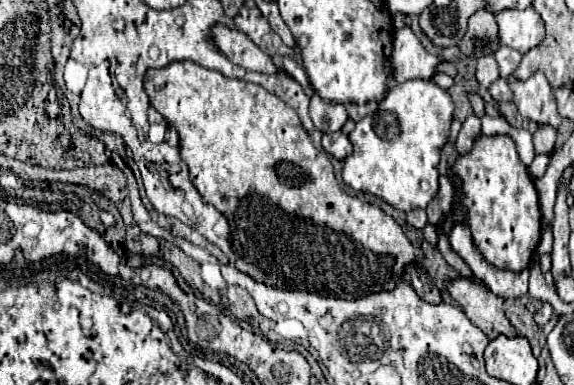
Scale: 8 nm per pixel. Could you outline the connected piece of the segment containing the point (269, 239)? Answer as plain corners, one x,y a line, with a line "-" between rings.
176,61
170,63
164,69
150,69
144,79
146,93
150,97
152,107
178,131
180,135
180,155
182,161
188,165
190,171
190,181
202,195
202,199
210,205
214,205
230,223
230,243
236,253
236,269
250,275
254,281
264,283
268,287
278,287
278,289
288,289
288,291
310,291
320,297
336,297
336,299
348,299
354,301
358,297
366,297
366,293
380,293
382,289
394,289
396,281
402,279
404,267
408,263
418,263
424,253
418,245
410,243
402,227
386,215
380,207
374,207
366,201
360,201
358,197
350,197
344,189
340,189
340,183
334,177
334,169
328,157
324,157
310,141
310,135
298,121
298,115
294,109
290,109
282,99
278,99
274,93
268,93
264,87
246,83
240,79
230,79
222,75
220,71
206,69
202,65
196,65
192,61

